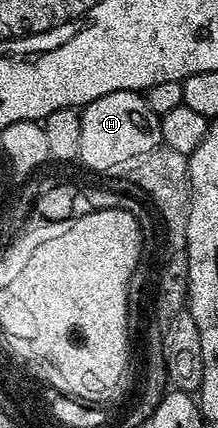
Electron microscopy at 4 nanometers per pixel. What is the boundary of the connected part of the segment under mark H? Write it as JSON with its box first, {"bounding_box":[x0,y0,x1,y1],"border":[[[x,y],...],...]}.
{"bounding_box":[77,89,163,175],"border":[[[132,89],[112,91],[108,95],[100,95],[100,99],[92,103],[81,106],[80,112],[80,151],[77,160],[83,161],[88,168],[95,169],[101,175],[106,175],[111,166],[119,166],[129,158],[146,154],[163,144],[162,118],[152,111],[152,107],[148,107],[141,92]]]}

